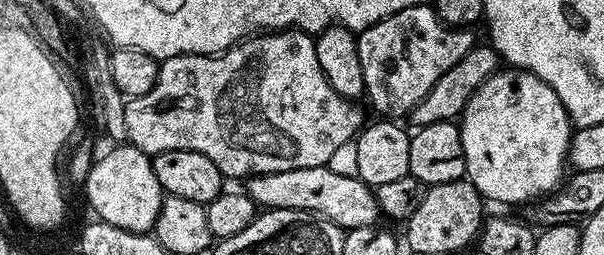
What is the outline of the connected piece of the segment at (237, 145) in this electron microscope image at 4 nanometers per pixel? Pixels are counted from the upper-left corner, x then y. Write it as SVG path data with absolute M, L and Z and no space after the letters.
M298 30L274 31L269 33L268 36L255 34L250 38L244 38L233 45L232 48L227 49L227 51L214 56L186 54L162 61L159 66L159 77L153 86L153 90L149 90L149 94L128 99L124 103L125 130L127 131L129 143L134 148L140 148L141 151L152 158L158 157L160 152L196 152L197 154L205 154L205 158L209 158L213 162L213 166L217 166L217 170L221 170L224 177L227 178L231 178L231 176L250 178L261 174L273 174L281 170L301 170L302 168L322 168L327 166L339 146L354 140L359 135L365 124L363 112L358 108L360 106L358 103L347 100L341 94L337 94L337 90L333 90L333 86L329 84L321 70L321 62L317 62L315 41L308 33Z

